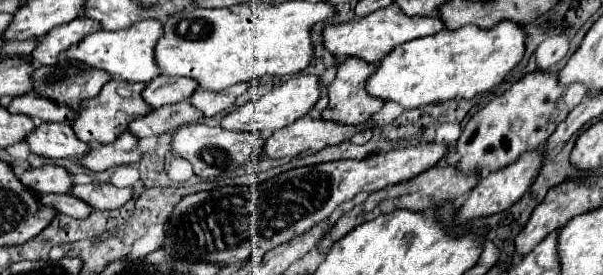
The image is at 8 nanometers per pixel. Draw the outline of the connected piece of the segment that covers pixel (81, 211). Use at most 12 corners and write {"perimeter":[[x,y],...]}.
{"perimeter":[[73,194],[39,196],[39,202],[71,218],[87,218],[93,210]]}

